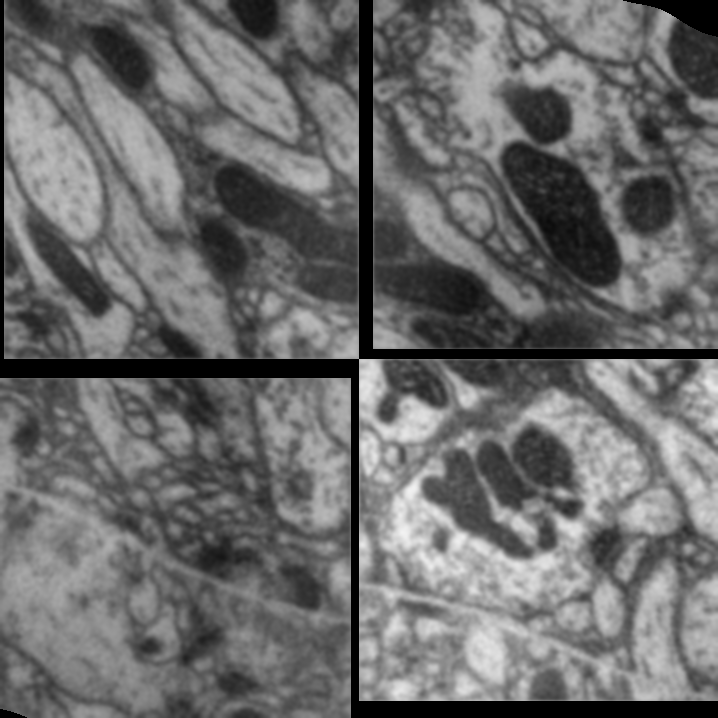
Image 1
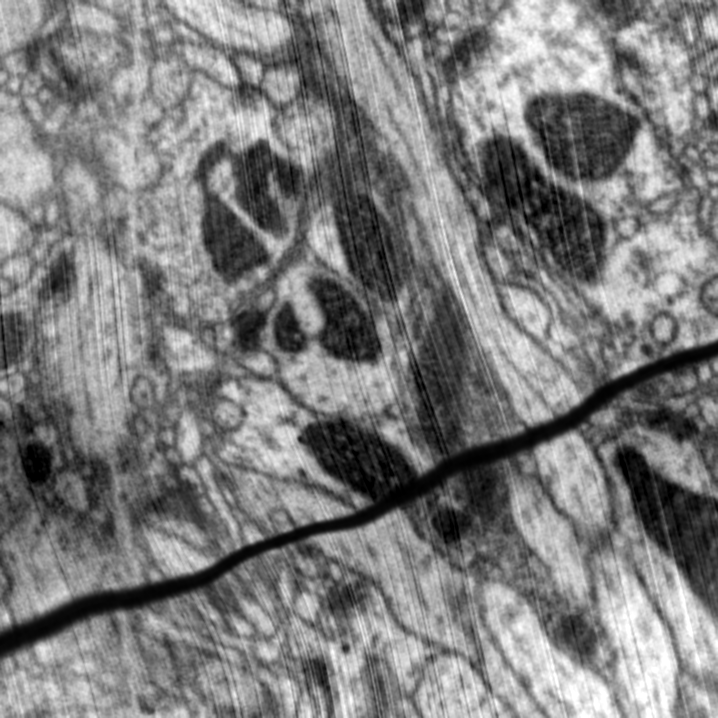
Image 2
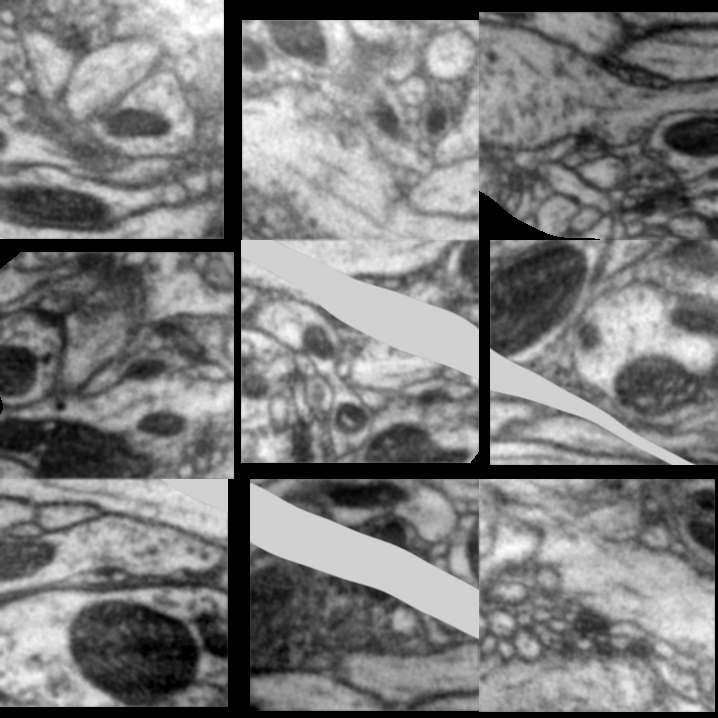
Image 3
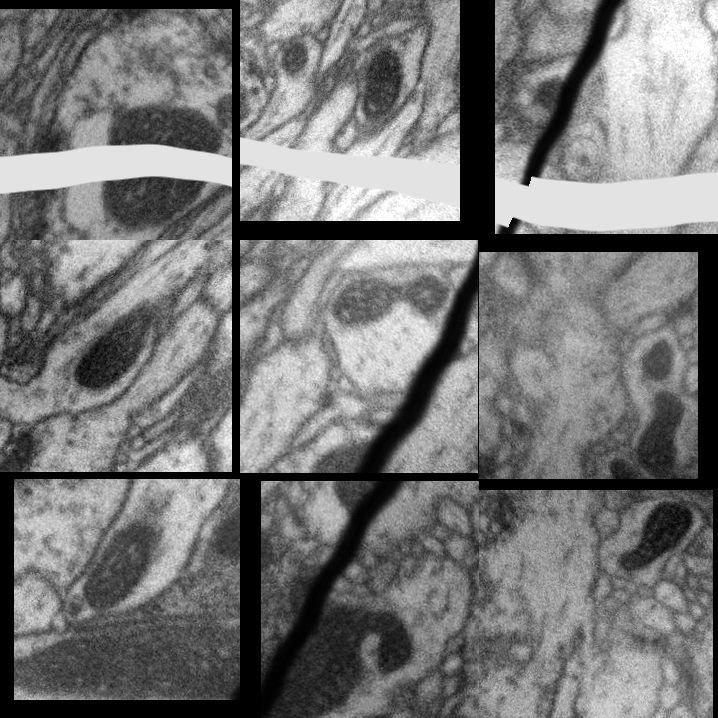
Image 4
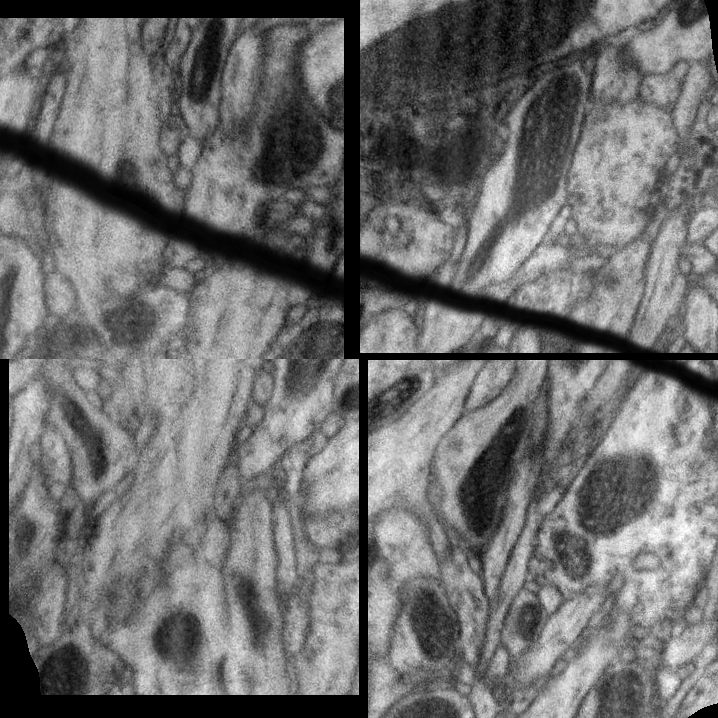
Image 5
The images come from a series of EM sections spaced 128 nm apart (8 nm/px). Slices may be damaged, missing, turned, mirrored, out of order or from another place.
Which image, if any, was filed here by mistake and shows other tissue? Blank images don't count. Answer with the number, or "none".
none

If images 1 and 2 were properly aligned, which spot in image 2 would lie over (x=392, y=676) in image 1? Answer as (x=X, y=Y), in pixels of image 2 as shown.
(x=52, y=233)

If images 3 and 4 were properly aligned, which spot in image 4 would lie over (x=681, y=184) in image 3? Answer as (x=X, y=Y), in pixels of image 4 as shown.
(x=41, y=341)

